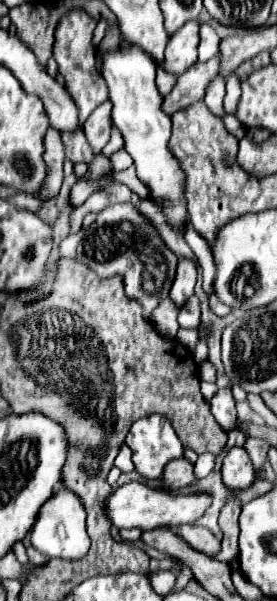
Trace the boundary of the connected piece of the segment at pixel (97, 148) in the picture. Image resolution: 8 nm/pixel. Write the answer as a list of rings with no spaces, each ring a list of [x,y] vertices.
[[[110,102],[100,104],[90,114],[90,118],[84,122],[84,136],[92,152],[98,156],[110,138]]]

